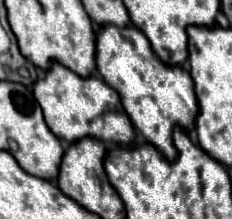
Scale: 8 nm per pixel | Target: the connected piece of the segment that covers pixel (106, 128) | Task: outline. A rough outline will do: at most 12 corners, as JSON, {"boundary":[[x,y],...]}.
{"boundary":[[54,62],[34,84],[68,144],[134,144],[116,90]]}

